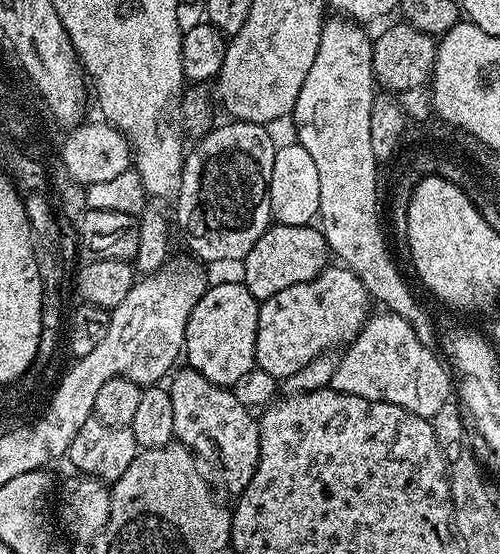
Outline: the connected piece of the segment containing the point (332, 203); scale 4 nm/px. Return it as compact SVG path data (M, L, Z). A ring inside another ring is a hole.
M330 17L323 22L320 47L304 82L292 112L296 127L296 141L308 150L319 172L320 209L318 225L325 237L326 246L343 266L361 278L371 300L382 303L385 310L408 321L420 343L433 346L437 331L431 317L410 291L388 249L382 227L378 221L378 162L372 151L370 139L370 117L376 96L376 80L372 53L374 44L371 36L361 24L345 17Z

